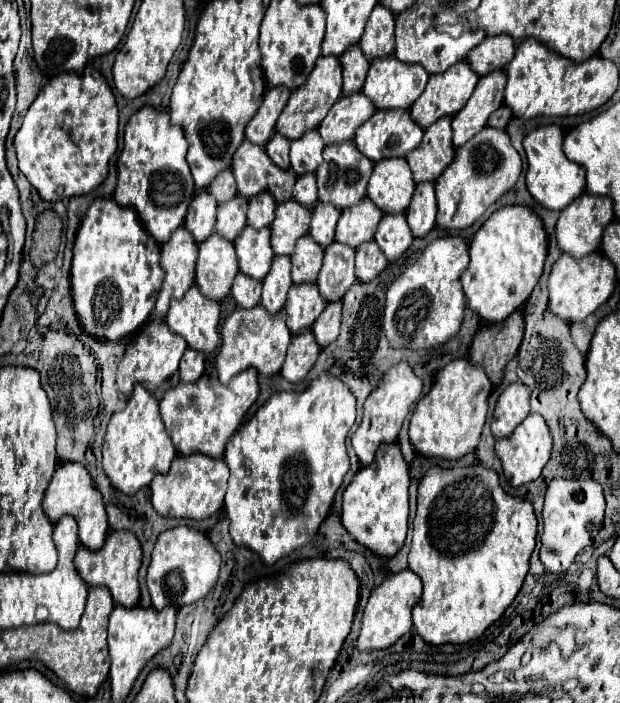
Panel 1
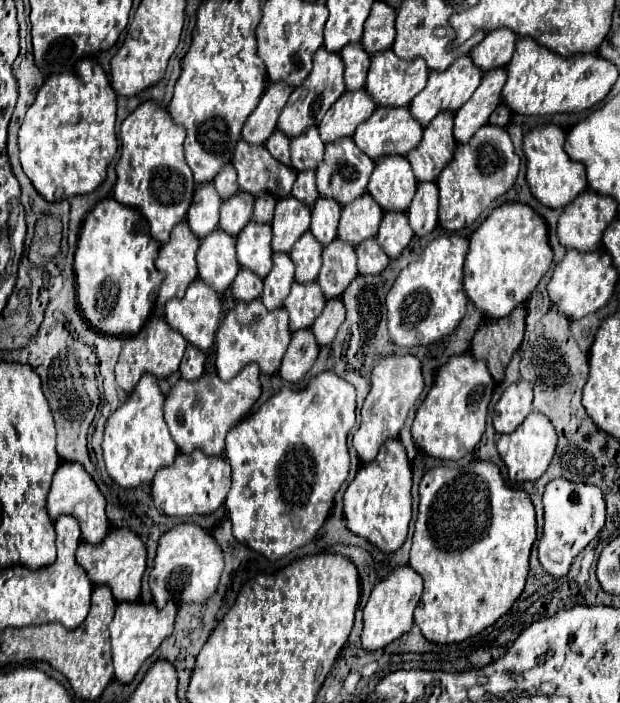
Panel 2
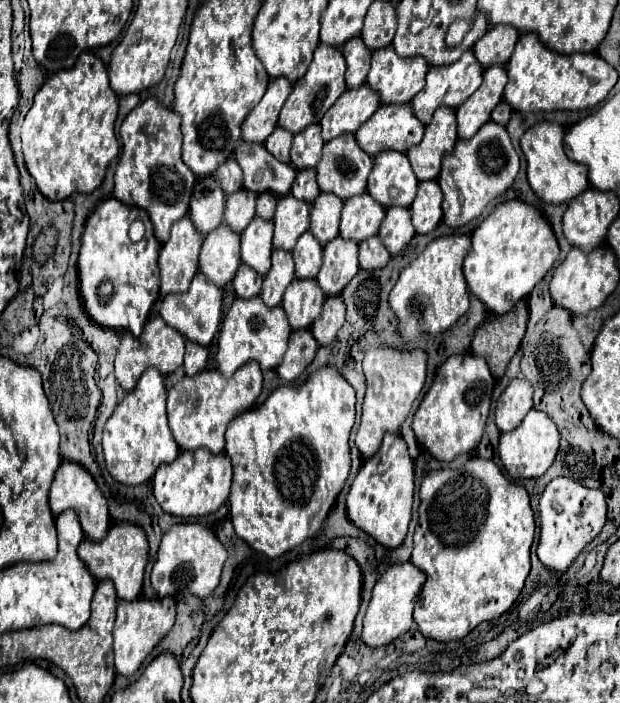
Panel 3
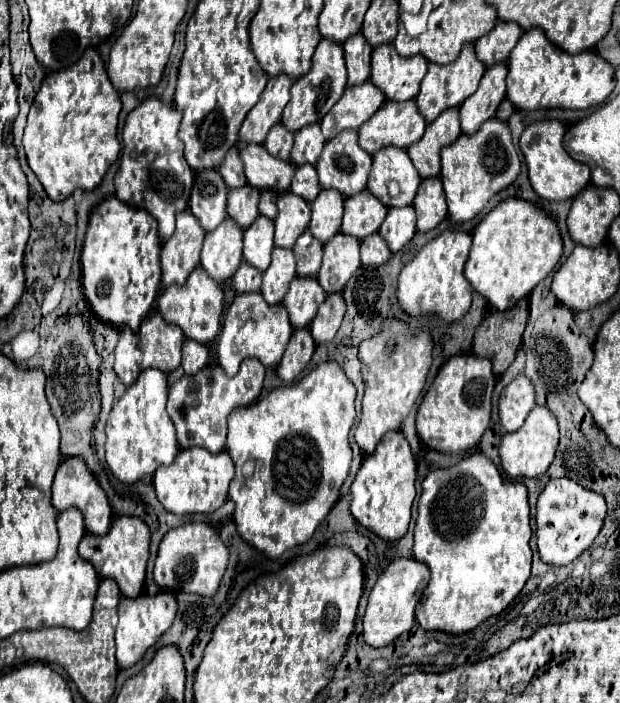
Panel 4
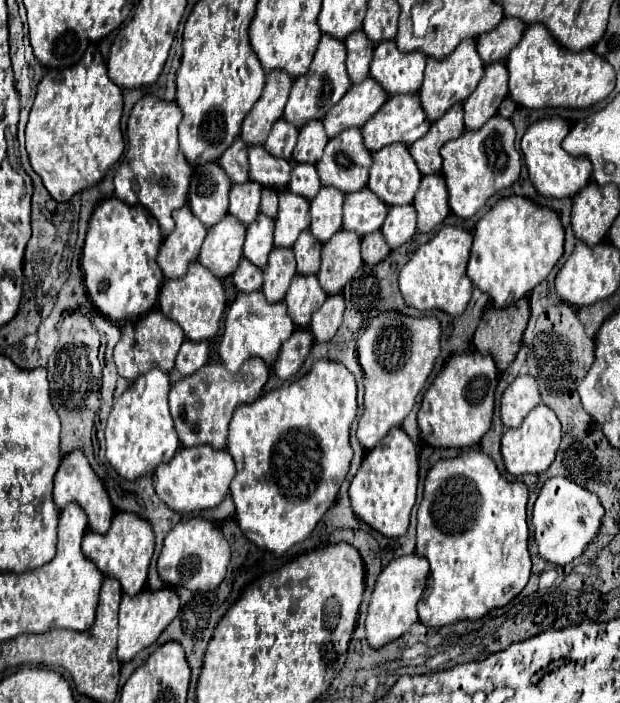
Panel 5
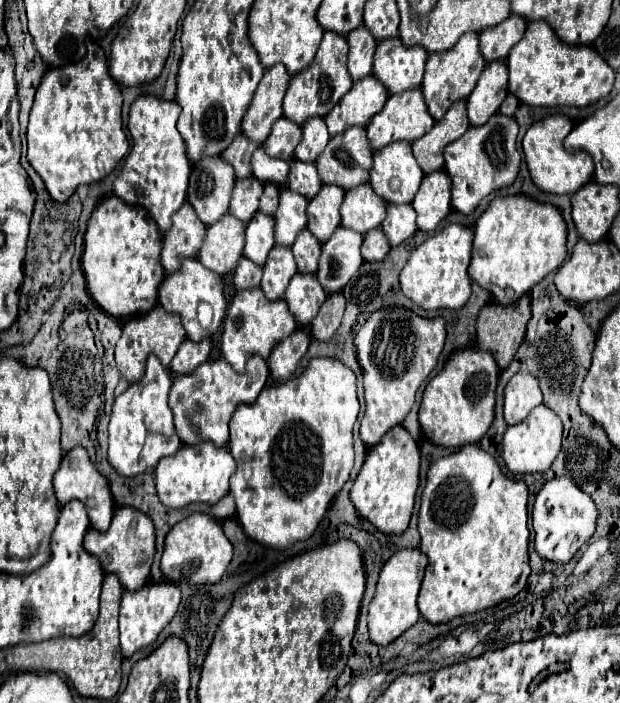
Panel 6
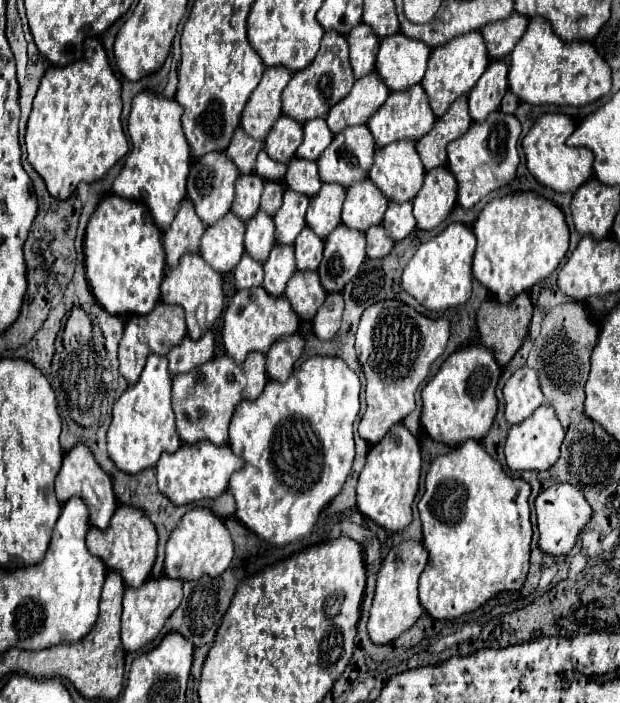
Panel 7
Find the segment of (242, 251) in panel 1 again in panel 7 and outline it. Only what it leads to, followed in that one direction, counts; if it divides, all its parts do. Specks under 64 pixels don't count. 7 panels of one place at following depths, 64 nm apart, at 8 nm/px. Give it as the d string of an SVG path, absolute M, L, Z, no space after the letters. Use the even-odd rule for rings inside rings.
M258 210L248 222L246 222L246 254L252 256L258 262L264 262L268 258L268 252L272 250L274 242L274 218L268 216L264 210Z

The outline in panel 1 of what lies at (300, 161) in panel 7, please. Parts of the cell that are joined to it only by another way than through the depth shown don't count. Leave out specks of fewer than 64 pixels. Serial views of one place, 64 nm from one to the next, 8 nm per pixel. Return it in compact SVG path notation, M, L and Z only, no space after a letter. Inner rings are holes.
M312 172L298 176L296 184L294 184L294 200L300 202L302 206L306 206L308 210L314 208L314 204L318 202L318 192L316 192L316 176Z

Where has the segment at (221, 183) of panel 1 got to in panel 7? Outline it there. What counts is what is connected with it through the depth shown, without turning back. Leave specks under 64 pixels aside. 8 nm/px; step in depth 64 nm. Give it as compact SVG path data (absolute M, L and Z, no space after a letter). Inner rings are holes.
M238 126L236 132L234 132L234 136L232 136L230 146L226 148L226 154L234 160L234 164L240 170L240 174L250 174L254 170L256 156L258 156L258 152L262 148L264 148L262 140L256 140L256 138L248 136L244 132L244 128Z

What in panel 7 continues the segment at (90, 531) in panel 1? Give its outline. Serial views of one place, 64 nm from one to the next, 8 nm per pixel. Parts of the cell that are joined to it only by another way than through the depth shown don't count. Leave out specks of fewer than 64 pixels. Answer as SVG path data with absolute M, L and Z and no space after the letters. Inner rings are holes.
M76 444L70 452L66 452L64 464L56 476L56 496L60 502L66 502L72 496L80 496L90 510L90 522L98 528L108 528L112 512L118 506L116 496L112 492L112 478L104 474L100 464L96 464L96 458L86 444Z

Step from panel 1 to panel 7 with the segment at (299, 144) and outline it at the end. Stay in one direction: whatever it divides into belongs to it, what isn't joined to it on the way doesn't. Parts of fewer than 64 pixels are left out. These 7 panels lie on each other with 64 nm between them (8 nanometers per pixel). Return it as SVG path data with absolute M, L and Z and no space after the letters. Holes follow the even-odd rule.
M312 118L302 126L304 126L304 142L296 150L296 156L306 160L318 160L318 156L328 148L334 136L328 130L324 118Z

